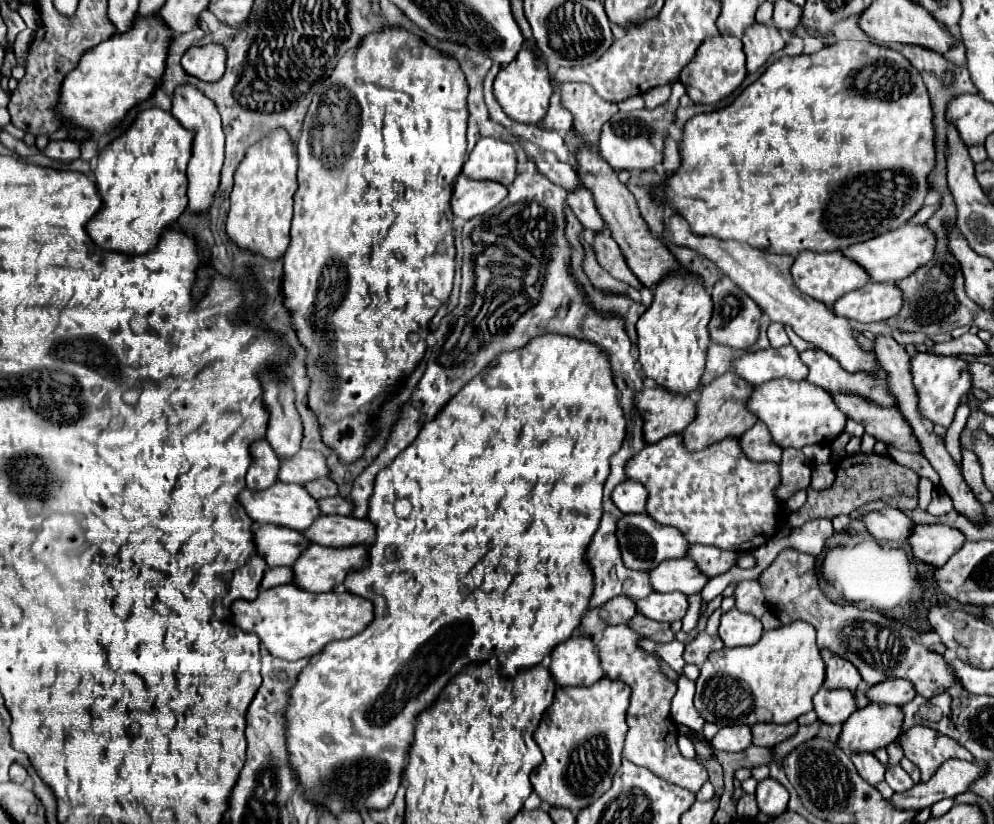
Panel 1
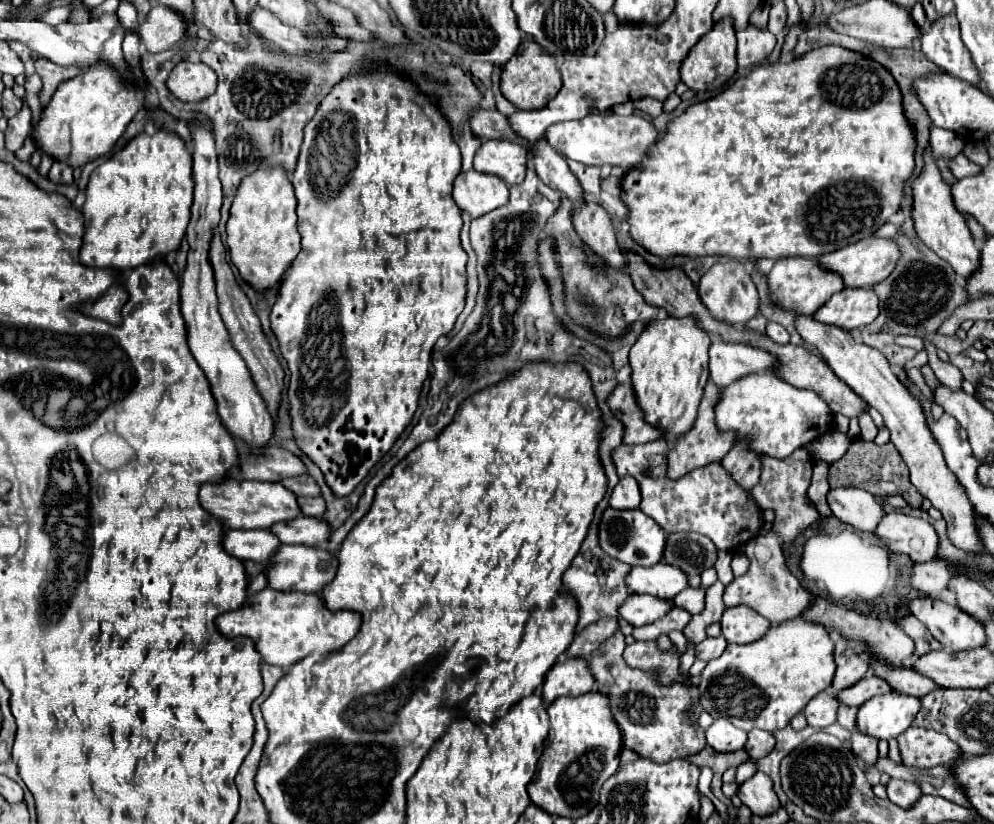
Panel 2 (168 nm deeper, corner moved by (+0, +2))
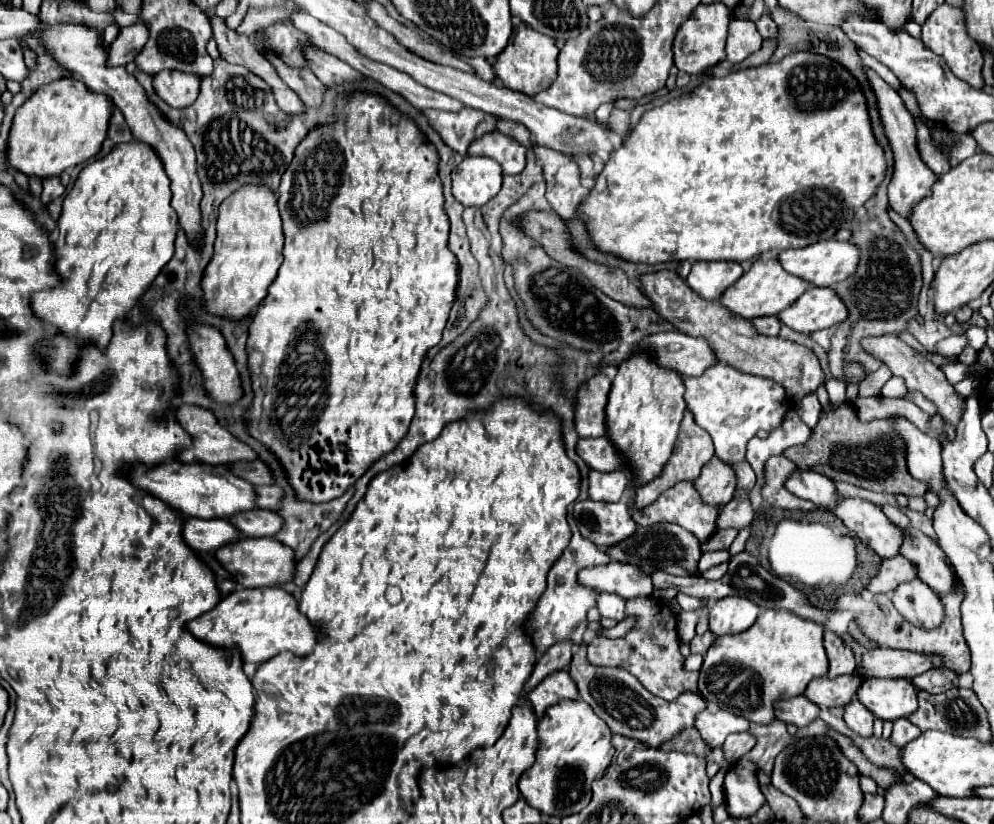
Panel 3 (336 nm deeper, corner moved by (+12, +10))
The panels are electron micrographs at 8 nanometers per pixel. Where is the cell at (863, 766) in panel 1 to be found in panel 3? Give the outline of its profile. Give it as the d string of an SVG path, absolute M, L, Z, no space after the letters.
M858 699L850 701L850 703L844 707L844 721L846 721L846 725L848 725L852 731L860 733L862 737L872 735L874 715L872 715L864 705L860 705Z

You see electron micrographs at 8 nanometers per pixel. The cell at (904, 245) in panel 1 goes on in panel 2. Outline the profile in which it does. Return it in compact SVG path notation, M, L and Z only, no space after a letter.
M866 237L864 241L846 245L844 249L832 251L824 257L820 257L820 265L828 271L840 273L846 287L874 287L876 283L884 281L900 261L900 247L894 239L880 239L880 237Z

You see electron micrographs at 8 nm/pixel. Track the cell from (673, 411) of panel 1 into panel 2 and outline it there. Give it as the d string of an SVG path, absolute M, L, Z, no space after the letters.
M630 381L620 383L612 391L612 395L608 397L608 405L614 413L618 413L620 421L624 423L624 429L626 429L624 443L626 445L644 445L644 443L650 443L650 441L664 437L662 429L646 423L644 411L634 397L634 389L632 389Z

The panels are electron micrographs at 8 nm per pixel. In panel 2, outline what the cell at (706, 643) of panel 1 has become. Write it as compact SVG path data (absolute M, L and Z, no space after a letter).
M720 635L720 637L706 637L702 643L696 645L696 659L702 659L702 661L712 661L716 657L722 655L722 651L726 649L726 639Z

